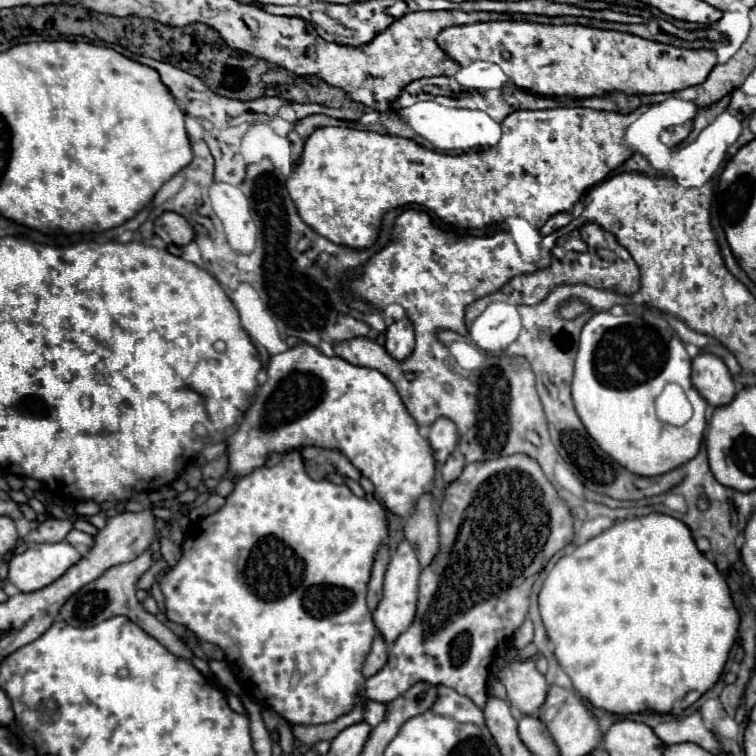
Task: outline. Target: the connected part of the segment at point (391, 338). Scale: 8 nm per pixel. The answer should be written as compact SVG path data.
M409 318L393 322L385 330L385 350L389 352L389 356L403 360L413 352L413 346L415 346L415 336Z

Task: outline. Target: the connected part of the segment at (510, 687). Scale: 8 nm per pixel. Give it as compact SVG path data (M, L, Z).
M513 658L505 666L497 666L497 660L493 660L491 672L507 688L507 700L517 706L521 714L535 714L545 702L549 686L533 660L521 662Z

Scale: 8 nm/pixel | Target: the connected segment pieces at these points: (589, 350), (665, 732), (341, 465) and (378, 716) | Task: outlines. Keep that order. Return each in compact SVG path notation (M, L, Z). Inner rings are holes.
M593 314L581 332L571 394L589 436L631 474L661 476L693 460L699 452L707 426L707 402L691 384L691 358L675 334L647 324L639 314ZM669 382L681 384L693 404L693 418L683 426L659 422L653 410L655 396Z
M699 712L683 718L683 720L673 720L673 722L663 722L659 726L653 728L655 734L659 736L659 740L665 746L671 744L679 744L679 742L695 742L701 748L717 754L721 750L719 742L715 740L715 736L705 728Z
M309 446L309 448L301 448L301 456L303 456L303 462L305 462L307 474L315 480L327 478L333 472L341 474L343 478L351 478L351 480L361 478L359 470L341 452Z
M367 702L363 716L365 716L365 722L367 722L371 728L375 728L375 726L383 720L383 716L385 716L385 706L379 704L379 702Z

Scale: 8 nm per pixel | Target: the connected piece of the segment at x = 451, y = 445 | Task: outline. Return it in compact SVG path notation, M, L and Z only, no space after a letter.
M439 418L439 420L435 420L435 424L431 424L431 432L429 432L427 440L431 444L435 462L443 464L447 460L447 456L455 450L457 428L455 428L455 424L451 420Z

